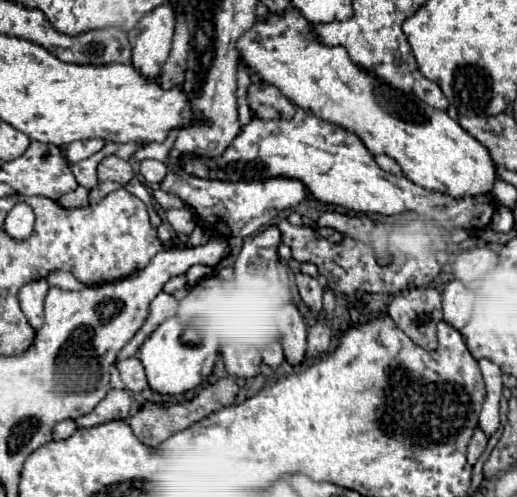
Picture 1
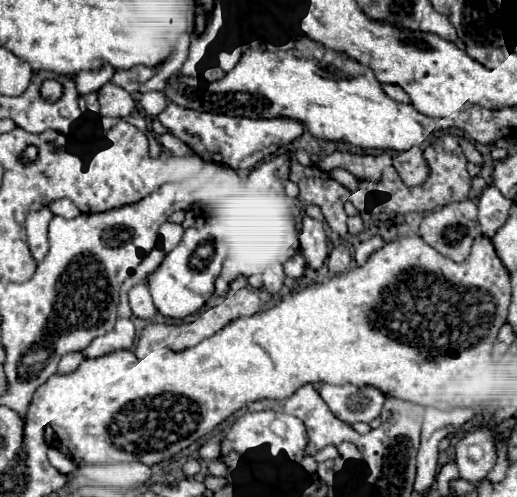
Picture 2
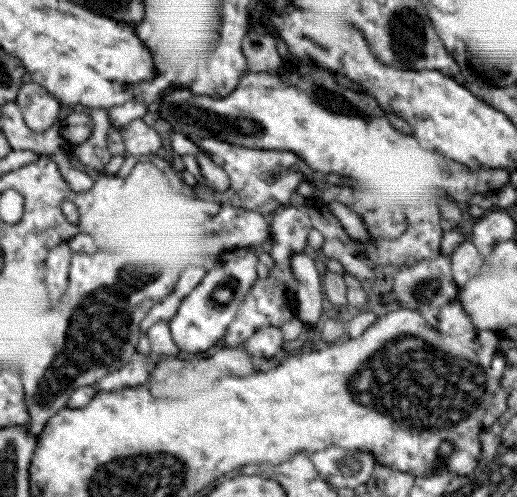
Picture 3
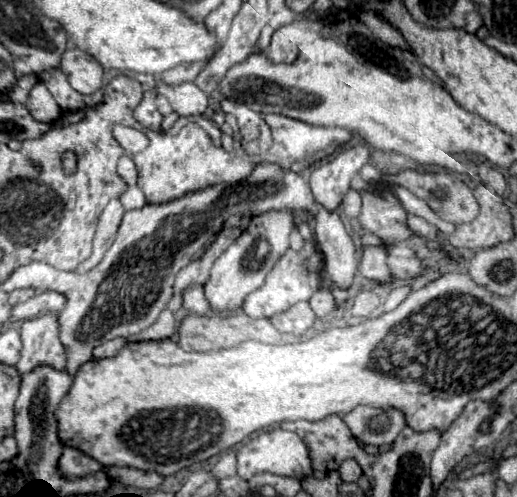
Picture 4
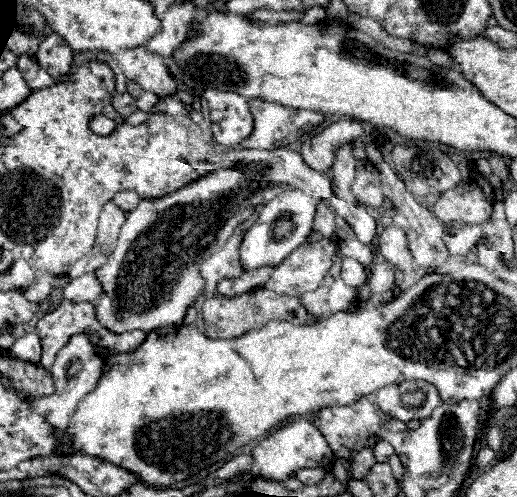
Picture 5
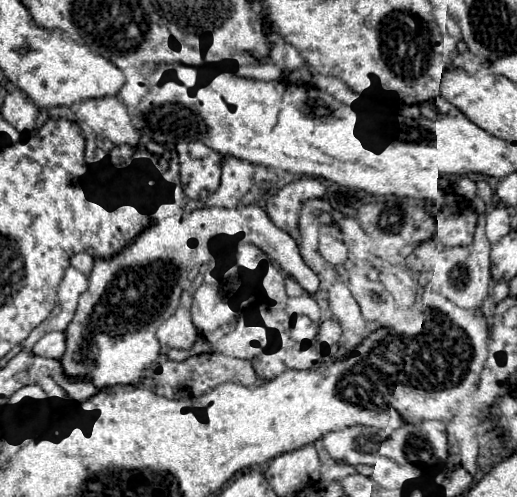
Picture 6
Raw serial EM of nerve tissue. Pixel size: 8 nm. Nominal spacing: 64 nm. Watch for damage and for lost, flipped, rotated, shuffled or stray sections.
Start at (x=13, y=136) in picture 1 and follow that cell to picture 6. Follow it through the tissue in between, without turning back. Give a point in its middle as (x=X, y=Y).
(x=19, y=110)

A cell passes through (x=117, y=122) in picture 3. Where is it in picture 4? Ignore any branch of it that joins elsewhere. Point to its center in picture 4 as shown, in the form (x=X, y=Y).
(x=181, y=74)

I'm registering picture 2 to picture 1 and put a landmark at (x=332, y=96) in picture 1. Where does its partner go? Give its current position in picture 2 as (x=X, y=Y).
(x=334, y=30)

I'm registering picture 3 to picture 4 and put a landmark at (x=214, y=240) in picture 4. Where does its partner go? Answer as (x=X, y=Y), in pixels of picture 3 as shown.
(x=178, y=281)

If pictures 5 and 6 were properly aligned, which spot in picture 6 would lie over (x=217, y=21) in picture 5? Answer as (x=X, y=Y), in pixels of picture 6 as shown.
(x=189, y=75)

